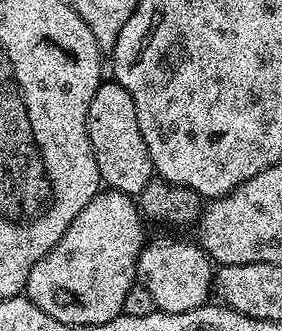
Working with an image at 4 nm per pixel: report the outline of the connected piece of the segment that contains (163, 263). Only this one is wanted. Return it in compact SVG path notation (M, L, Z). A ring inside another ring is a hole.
M167 241L164 245L148 244L139 252L138 280L153 295L156 310L161 313L184 313L208 304L213 293L213 265L198 244L187 241Z

